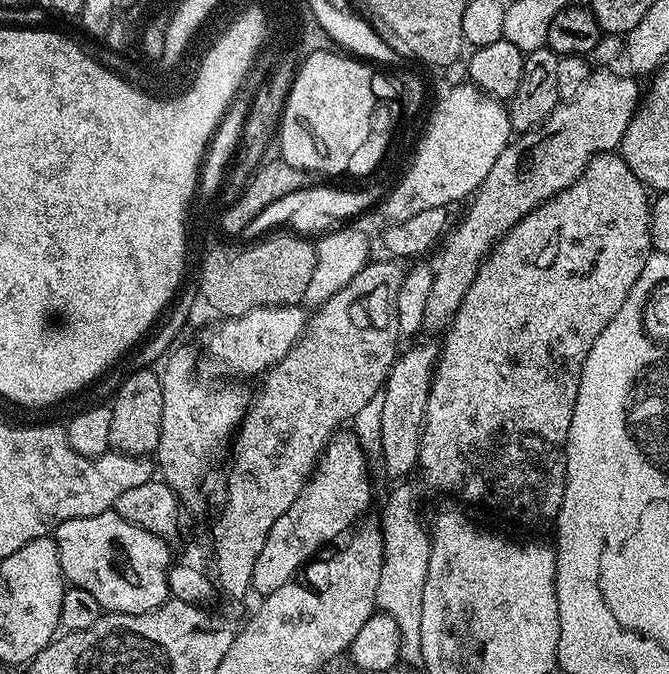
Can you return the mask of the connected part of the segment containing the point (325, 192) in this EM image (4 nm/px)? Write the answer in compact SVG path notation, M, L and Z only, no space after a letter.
M384 168L374 170L367 182L366 186L358 190L342 190L312 184L300 191L286 194L285 197L262 210L261 214L246 226L241 237L246 240L256 240L280 227L291 228L295 233L304 236L316 236L331 231L340 223L349 221L346 219L366 211L374 202L381 203L391 191L392 177L390 178Z

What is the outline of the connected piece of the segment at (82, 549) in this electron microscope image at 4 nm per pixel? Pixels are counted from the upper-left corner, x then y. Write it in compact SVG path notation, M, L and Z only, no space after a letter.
M116 511L94 514L90 518L70 518L56 527L54 539L58 546L58 558L62 562L62 574L73 588L90 590L90 595L99 602L104 612L122 614L146 614L154 608L161 608L170 598L166 566L174 557L169 541L154 535L142 526L126 522Z

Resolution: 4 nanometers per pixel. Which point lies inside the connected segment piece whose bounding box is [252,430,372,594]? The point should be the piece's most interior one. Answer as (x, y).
(338, 491)

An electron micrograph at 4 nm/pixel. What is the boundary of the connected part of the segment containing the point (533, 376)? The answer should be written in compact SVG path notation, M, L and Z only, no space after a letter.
M603 152L601 156L594 157L569 188L523 216L492 247L491 252L480 263L476 277L466 290L458 310L443 333L444 344L439 345L440 358L436 361L436 369L432 372L430 398L426 402L426 418L420 439L418 468L419 471L424 471L425 478L434 487L441 488L444 492L457 492L462 499L469 500L472 504L489 504L492 508L498 507L499 504L508 504L510 511L521 512L528 520L555 521L564 501L568 469L566 451L568 435L586 354L590 346L598 342L598 334L602 334L602 330L606 330L606 326L614 322L614 314L622 310L622 302L626 302L634 282L638 282L638 274L642 274L642 266L646 266L653 251L649 189L632 173L630 166L626 166L624 159L616 152Z

